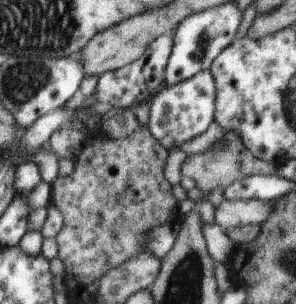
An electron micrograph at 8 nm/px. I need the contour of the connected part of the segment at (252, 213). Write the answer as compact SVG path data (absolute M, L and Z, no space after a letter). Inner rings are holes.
M223 199L215 207L214 221L224 231L230 227L241 225L261 225L261 223L271 214L275 199L272 201L259 199Z

